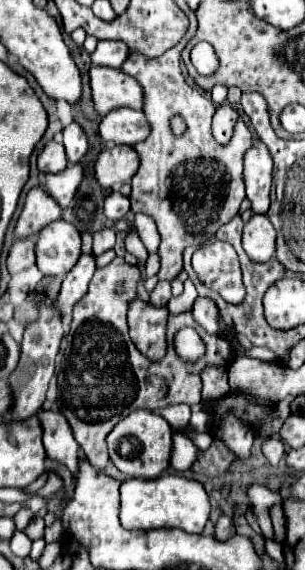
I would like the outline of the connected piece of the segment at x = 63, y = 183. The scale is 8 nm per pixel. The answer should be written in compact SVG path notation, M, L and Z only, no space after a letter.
M68 164L66 170L58 172L58 174L46 174L46 182L44 182L44 190L50 198L54 198L58 202L60 208L66 208L76 192L76 188L82 182L82 166L80 164Z

